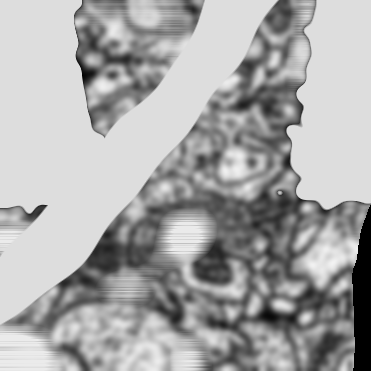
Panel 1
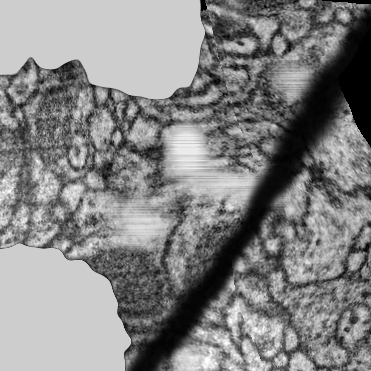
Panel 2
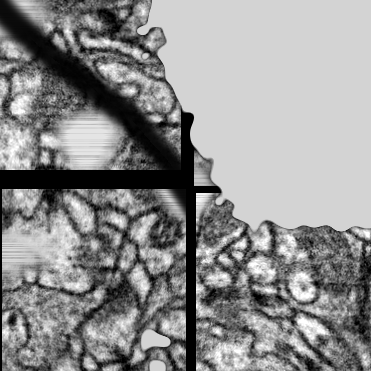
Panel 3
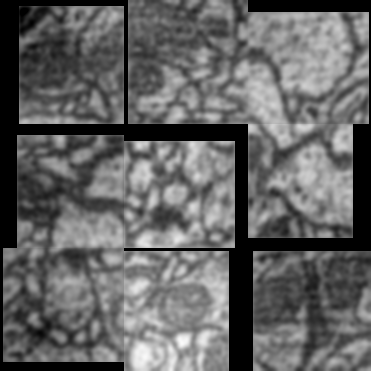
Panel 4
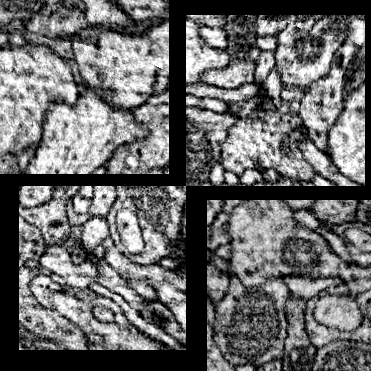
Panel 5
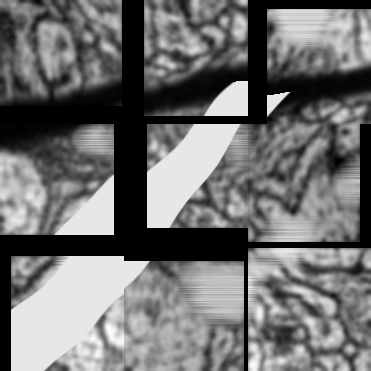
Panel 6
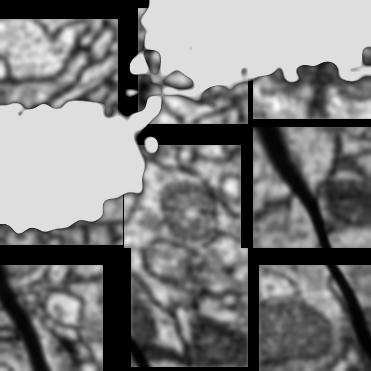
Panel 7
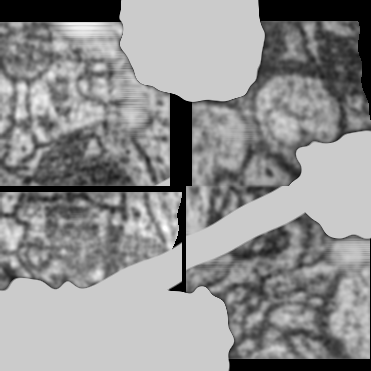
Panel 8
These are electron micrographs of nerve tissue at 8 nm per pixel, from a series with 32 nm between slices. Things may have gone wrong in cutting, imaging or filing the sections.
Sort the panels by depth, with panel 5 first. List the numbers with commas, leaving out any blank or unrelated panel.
5, 1, 4, 3, 2, 8, 7, 6

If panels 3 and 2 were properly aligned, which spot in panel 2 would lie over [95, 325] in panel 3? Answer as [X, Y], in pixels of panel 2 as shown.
[275, 321]

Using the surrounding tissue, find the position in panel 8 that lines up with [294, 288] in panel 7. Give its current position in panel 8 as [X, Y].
[102, 146]

